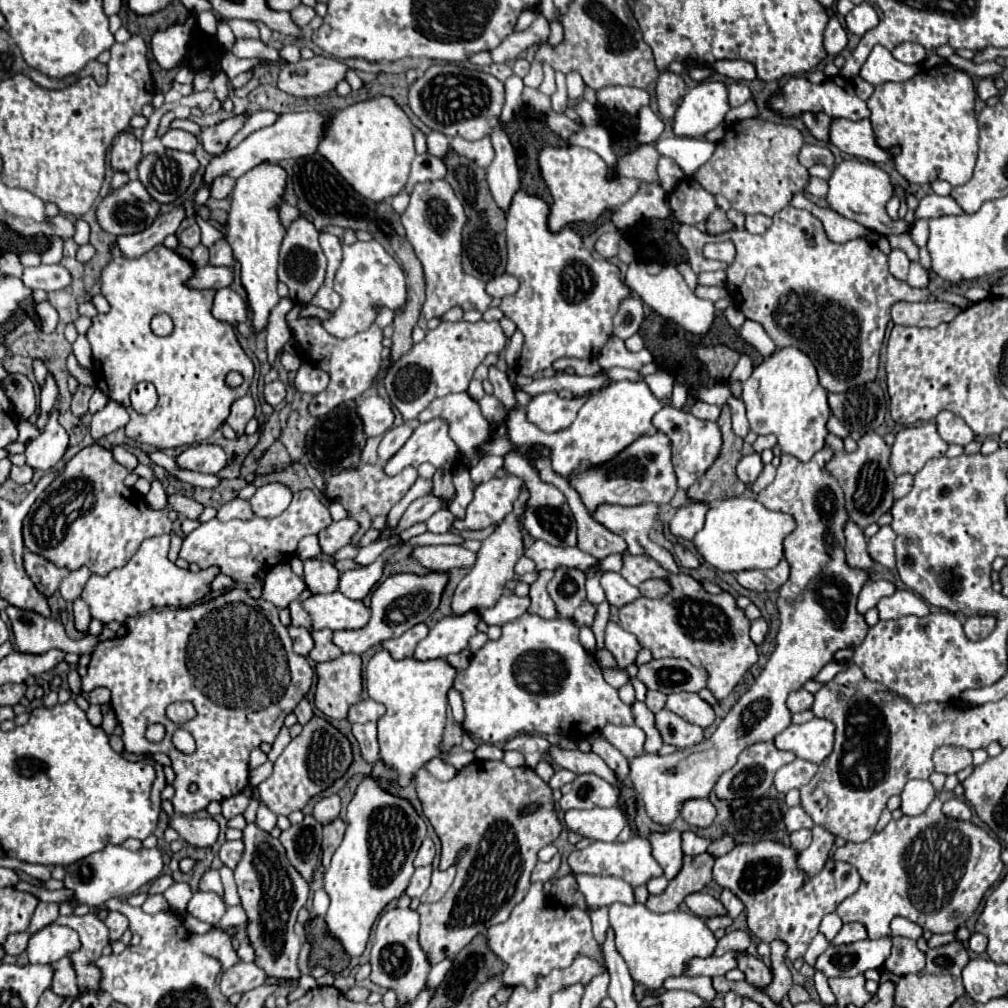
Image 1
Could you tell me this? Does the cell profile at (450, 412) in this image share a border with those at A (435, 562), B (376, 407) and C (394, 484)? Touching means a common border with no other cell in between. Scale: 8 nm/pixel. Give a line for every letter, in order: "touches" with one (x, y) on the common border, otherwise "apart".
A: apart
B: apart
C: apart

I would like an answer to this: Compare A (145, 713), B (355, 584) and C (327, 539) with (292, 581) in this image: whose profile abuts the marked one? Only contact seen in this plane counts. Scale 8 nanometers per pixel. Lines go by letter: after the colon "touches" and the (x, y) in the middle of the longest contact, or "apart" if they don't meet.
A: touches (271, 603)
B: apart
C: apart

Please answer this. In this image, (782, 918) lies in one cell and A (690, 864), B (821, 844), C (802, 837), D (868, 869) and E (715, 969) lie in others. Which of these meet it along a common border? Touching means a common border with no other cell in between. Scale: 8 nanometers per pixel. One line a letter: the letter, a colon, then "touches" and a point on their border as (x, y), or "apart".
A: touches (712, 868)
B: touches (813, 875)
C: touches (793, 848)
D: touches (857, 874)
E: apart

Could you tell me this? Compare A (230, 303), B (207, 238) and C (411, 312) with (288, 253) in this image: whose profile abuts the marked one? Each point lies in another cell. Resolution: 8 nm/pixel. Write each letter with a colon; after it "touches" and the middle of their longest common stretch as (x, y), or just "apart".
A: apart
B: apart
C: touches (309, 218)

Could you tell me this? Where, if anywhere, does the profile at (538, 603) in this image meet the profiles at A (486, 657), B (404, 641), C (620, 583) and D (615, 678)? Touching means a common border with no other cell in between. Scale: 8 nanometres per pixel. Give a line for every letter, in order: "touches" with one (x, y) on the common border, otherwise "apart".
A: touches (541, 615)
B: apart
C: apart
D: apart

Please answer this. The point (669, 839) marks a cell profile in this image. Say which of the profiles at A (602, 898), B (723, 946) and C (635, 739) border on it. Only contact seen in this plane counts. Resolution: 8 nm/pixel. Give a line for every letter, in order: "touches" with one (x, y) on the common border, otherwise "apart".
A: apart
B: apart
C: apart

